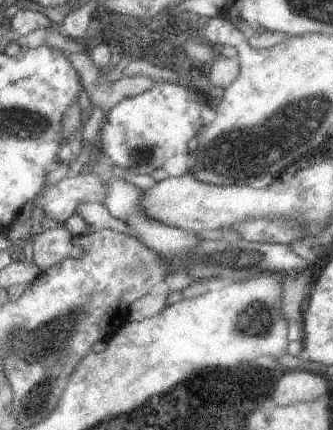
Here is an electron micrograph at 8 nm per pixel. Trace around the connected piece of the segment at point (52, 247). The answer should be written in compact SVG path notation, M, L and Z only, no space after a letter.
M58 222L51 229L43 229L32 239L33 262L40 271L60 263L64 257L74 257L78 251L72 243L72 233Z

